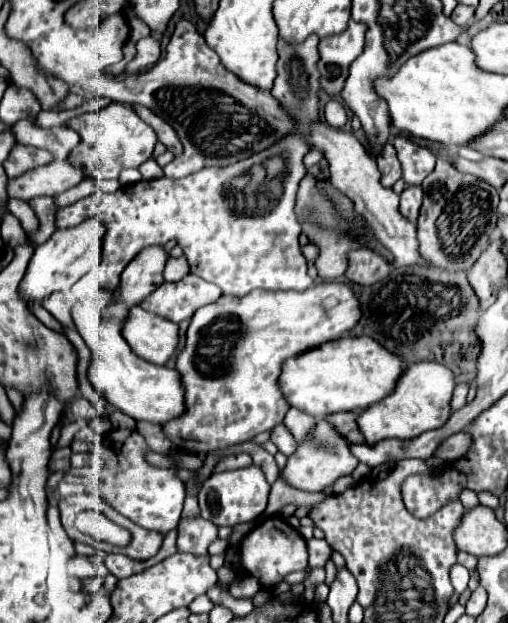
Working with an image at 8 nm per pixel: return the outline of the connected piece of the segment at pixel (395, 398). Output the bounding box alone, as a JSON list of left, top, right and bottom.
[358,361,454,445]

